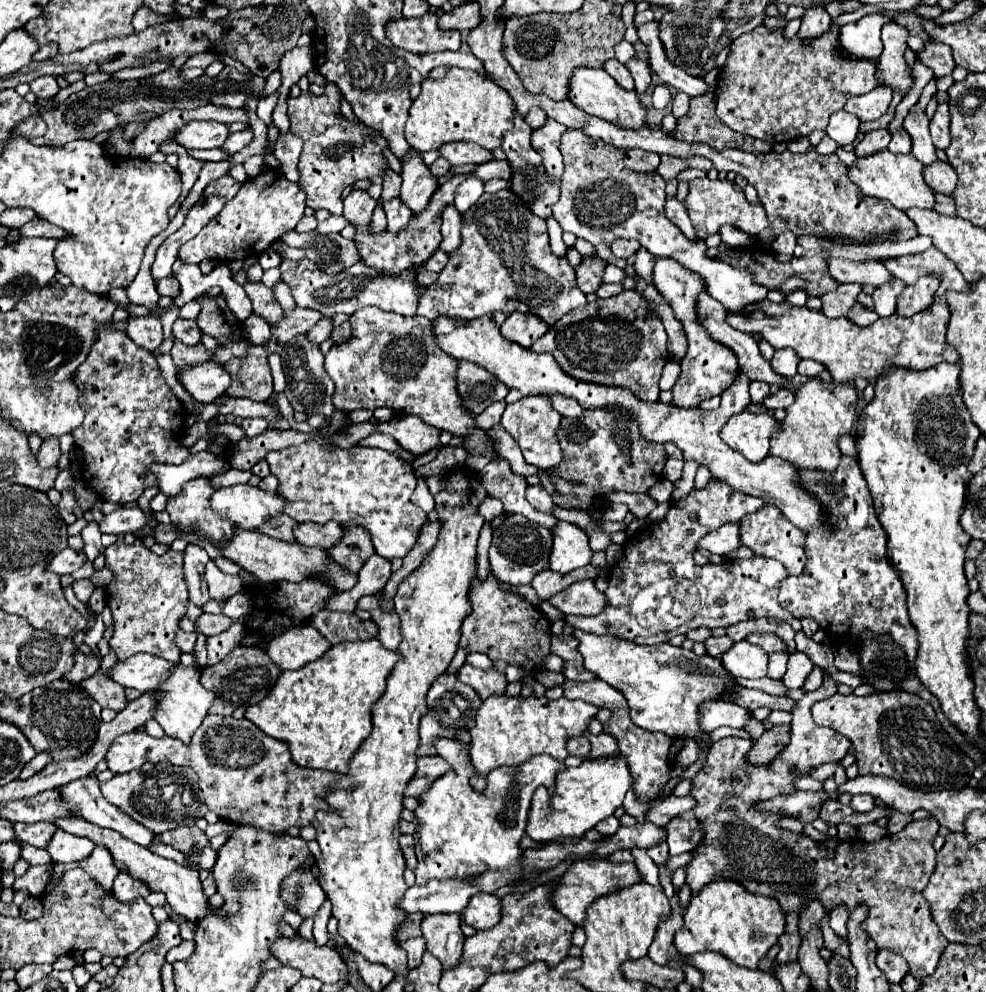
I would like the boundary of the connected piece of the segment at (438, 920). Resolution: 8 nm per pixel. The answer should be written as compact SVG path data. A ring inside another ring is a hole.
M425 915L423 923L421 923L421 931L427 943L427 951L433 953L441 963L443 969L451 969L455 967L455 963L459 963L461 951L463 951L463 933L461 933L461 915Z

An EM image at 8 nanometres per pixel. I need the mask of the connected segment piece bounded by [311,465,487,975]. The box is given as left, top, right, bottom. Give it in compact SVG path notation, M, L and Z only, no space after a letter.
M455 467L451 469L453 475L445 475L445 489L435 495L435 509L439 513L441 531L433 551L427 553L423 563L399 585L399 591L393 599L395 611L401 617L401 635L403 643L399 645L399 653L403 655L401 663L395 665L387 679L387 689L381 699L373 705L373 731L365 739L365 743L355 751L349 761L349 773L339 781L331 783L331 793L327 795L327 803L331 813L335 811L337 817L331 817L327 811L317 811L311 825L317 829L317 843L321 847L321 861L319 867L319 885L327 893L329 901L333 903L333 917L339 921L339 935L345 943L361 953L371 963L383 963L391 971L407 975L407 955L393 939L399 923L405 919L405 911L397 909L399 899L407 891L403 881L405 859L399 847L399 821L403 811L403 789L415 775L415 751L419 747L419 719L427 713L427 691L451 663L459 639L461 639L461 623L471 613L469 591L477 577L475 569L475 547L479 539L479 531L485 519L479 515L479 505L487 497L485 487L479 481L479 475L469 467Z

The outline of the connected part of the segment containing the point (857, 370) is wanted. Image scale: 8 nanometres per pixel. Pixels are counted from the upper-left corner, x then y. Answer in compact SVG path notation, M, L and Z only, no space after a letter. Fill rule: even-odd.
M769 299L759 301L753 307L747 307L743 313L729 313L727 323L731 327L745 331L757 339L771 343L775 349L791 347L801 359L813 359L827 367L835 383L851 383L853 377L865 377L867 381L875 381L879 373L889 367L905 367L905 369L929 369L939 361L955 363L959 359L957 351L947 345L945 331L949 323L949 307L945 303L933 303L925 311L919 311L913 317L885 317L877 319L869 327L859 327L851 323L847 317L829 319L821 311L811 311L807 307L795 307L787 301L771 303ZM759 309L765 317L751 319L749 313Z

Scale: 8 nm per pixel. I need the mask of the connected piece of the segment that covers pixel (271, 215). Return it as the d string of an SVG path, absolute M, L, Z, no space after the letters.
M265 169L257 177L249 177L239 193L221 209L221 213L211 219L197 237L187 241L179 249L179 259L183 263L201 263L203 259L211 261L237 261L247 257L257 257L269 249L285 231L295 229L303 217L305 195L297 183L291 183L285 175Z

